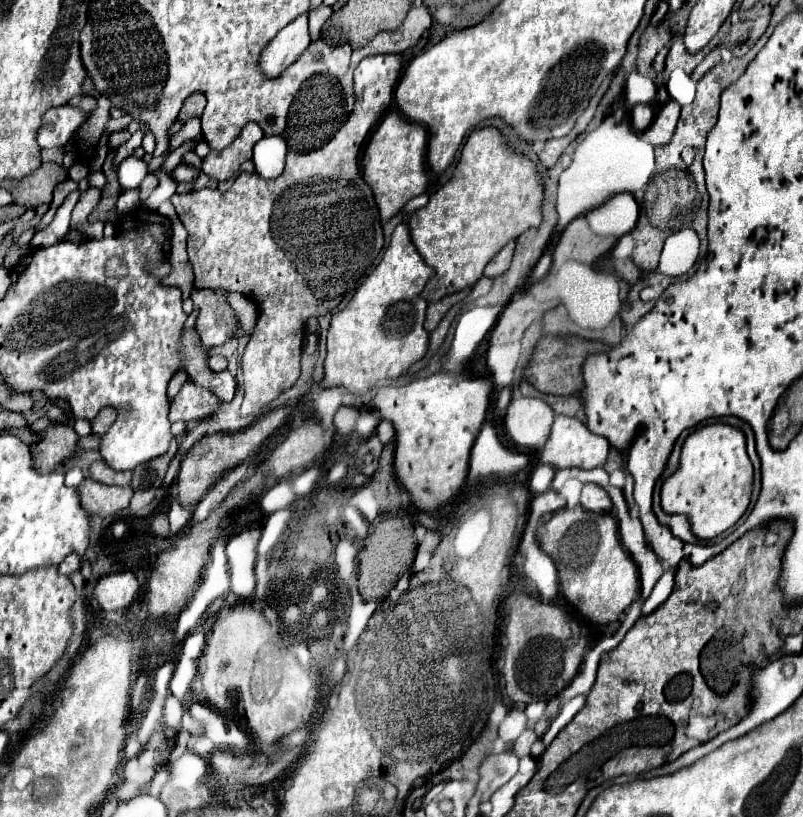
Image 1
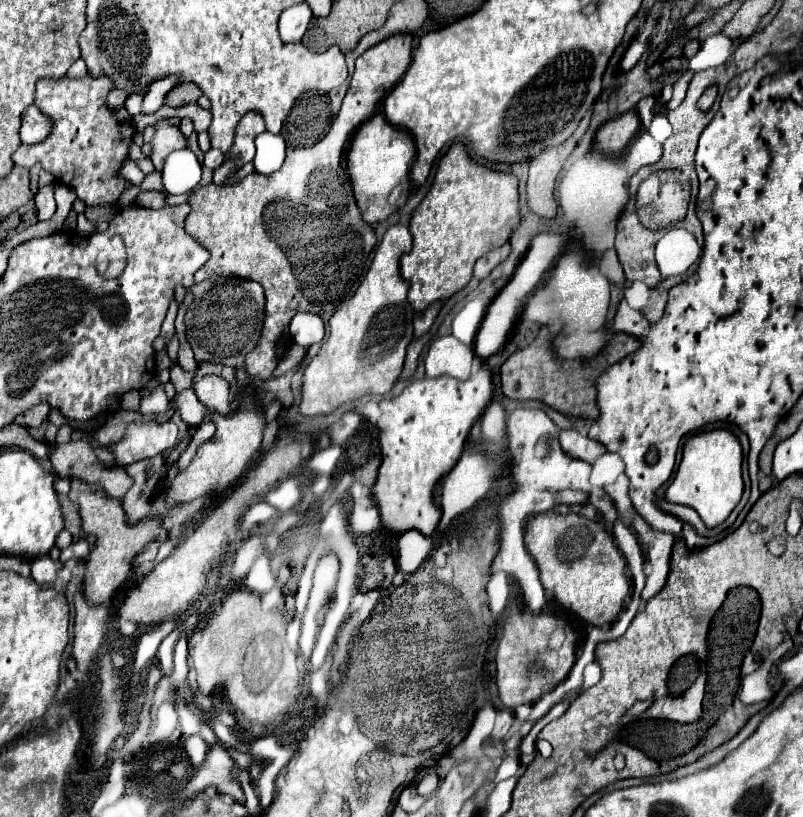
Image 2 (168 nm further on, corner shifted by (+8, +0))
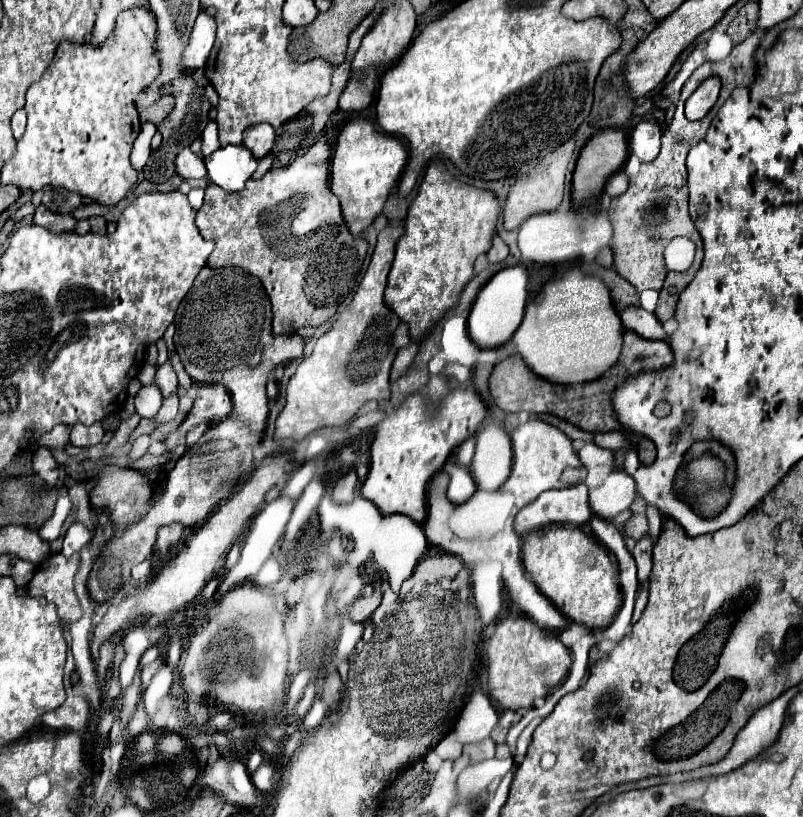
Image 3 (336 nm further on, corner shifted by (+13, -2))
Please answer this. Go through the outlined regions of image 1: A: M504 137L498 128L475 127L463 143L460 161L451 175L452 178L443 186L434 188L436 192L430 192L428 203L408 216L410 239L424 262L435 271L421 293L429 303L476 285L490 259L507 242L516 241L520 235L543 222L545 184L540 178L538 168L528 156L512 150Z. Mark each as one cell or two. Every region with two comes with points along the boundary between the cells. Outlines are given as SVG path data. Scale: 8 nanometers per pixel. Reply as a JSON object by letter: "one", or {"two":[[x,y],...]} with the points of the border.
{"A":"one"}

